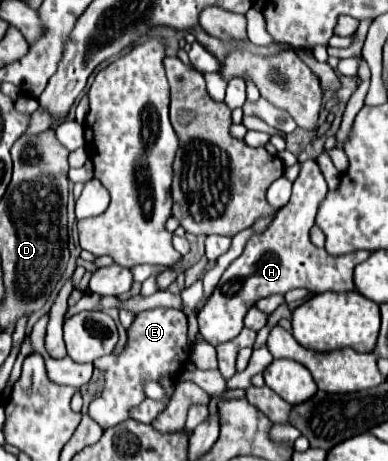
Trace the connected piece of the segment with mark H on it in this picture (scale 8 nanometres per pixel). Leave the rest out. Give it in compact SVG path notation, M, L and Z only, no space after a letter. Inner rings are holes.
M304 161L298 179L294 181L292 199L284 205L274 221L262 231L254 233L242 255L228 265L222 273L216 289L206 299L204 307L198 313L200 335L212 343L220 345L234 339L244 327L244 315L248 309L270 295L284 295L292 289L306 289L312 295L324 291L354 291L352 273L354 267L370 257L370 251L354 251L348 255L332 257L324 249L318 249L310 241L310 229L314 225L314 217L318 211L318 203L324 199L328 187L316 165L316 161Z

